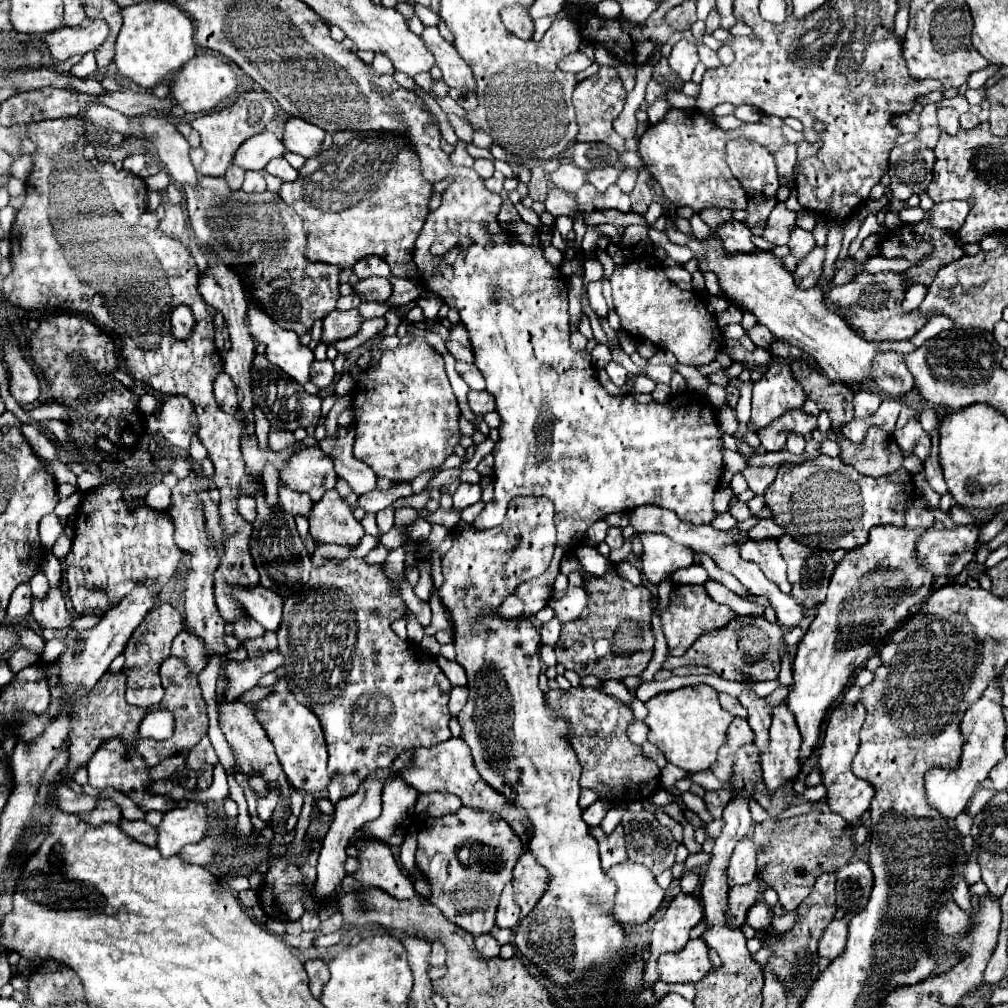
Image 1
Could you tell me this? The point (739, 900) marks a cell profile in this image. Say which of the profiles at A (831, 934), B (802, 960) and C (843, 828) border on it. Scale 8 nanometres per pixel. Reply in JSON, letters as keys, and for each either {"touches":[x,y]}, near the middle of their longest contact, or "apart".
{"A":"apart","B":"apart","C":{"touches":[762,880]}}

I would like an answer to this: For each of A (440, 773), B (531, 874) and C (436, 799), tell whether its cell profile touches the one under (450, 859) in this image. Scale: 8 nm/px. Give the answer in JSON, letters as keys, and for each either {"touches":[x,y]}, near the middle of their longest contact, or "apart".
{"A":{"touches":[502,819]},"B":{"touches":[516,864]},"C":{"touches":[443,815]}}

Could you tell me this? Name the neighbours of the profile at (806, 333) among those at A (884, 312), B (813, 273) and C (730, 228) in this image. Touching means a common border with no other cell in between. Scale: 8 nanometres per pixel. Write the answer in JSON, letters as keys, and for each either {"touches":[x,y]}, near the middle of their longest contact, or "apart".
{"A":{"touches":[874,340]},"B":{"touches":[798,284]},"C":{"touches":[730,250]}}

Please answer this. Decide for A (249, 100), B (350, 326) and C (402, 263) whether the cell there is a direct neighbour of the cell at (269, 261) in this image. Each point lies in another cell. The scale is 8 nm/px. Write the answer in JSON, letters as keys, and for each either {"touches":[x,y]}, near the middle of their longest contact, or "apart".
{"A":{"touches":[211,176]},"B":{"touches":[327,313]},"C":{"touches":[306,235]}}

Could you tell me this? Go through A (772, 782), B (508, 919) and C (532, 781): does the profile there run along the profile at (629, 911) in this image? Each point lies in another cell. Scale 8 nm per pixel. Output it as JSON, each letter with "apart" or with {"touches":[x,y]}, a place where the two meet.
{"A":"apart","B":"apart","C":{"touches":[613,904]}}

